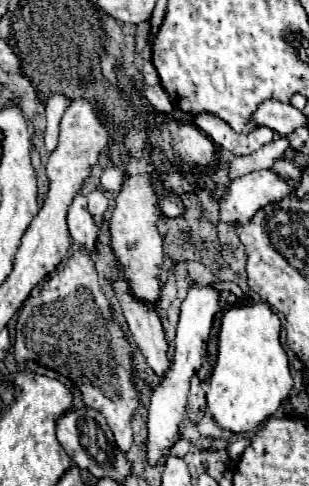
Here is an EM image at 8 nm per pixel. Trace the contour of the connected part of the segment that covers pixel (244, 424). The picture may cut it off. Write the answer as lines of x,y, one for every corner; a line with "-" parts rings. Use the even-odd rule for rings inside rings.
237,304
223,314
219,356
207,386
207,410
223,430
253,432
275,414
293,388
289,358
279,342
279,318
269,304

